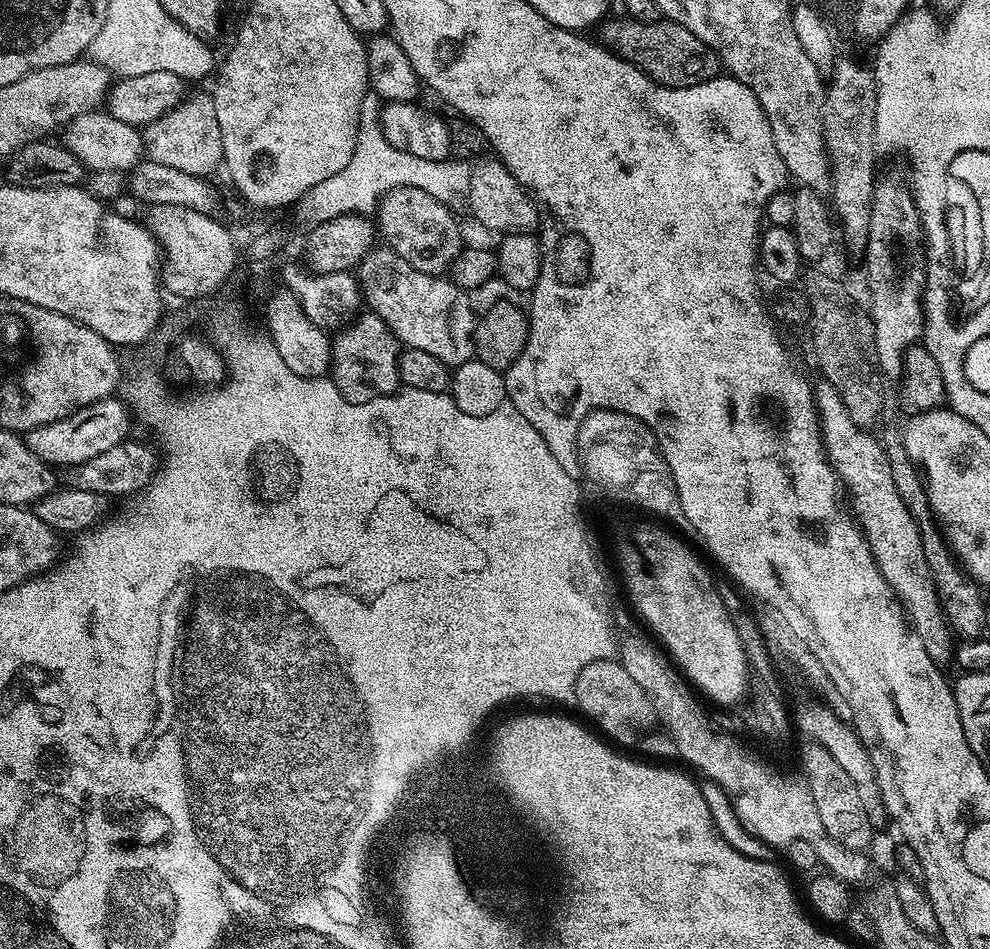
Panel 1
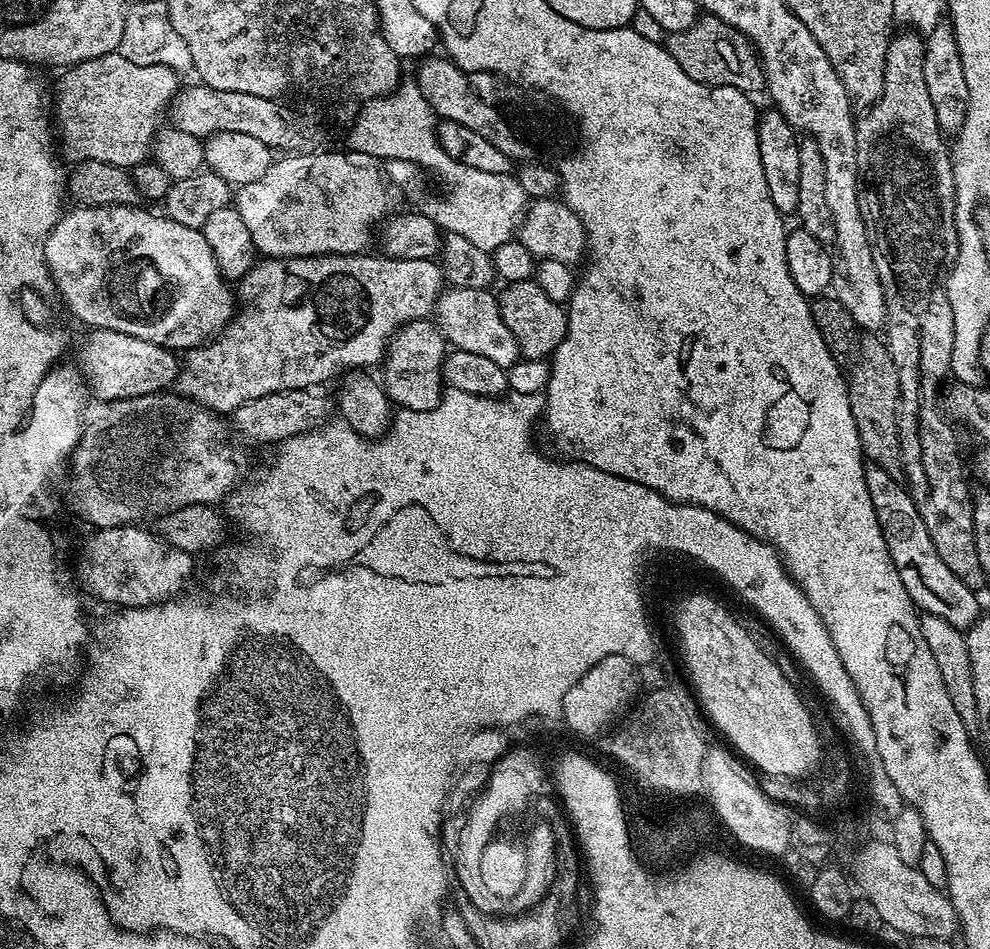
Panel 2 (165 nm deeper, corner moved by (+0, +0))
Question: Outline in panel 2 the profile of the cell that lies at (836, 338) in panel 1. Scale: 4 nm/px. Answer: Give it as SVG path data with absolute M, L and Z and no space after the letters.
M879 335L863 337L860 348L868 364L856 364L852 373L847 373L848 406L854 410L854 426L858 430L858 448L865 461L882 466L890 475L899 477L904 466L902 442L898 430L900 417L900 383L888 345Z

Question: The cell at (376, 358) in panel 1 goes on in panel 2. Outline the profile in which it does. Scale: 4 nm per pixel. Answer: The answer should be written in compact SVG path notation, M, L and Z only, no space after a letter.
M431 319L412 320L402 325L389 340L382 361L382 385L391 403L409 412L434 410L446 388L442 374L445 355L444 335Z

